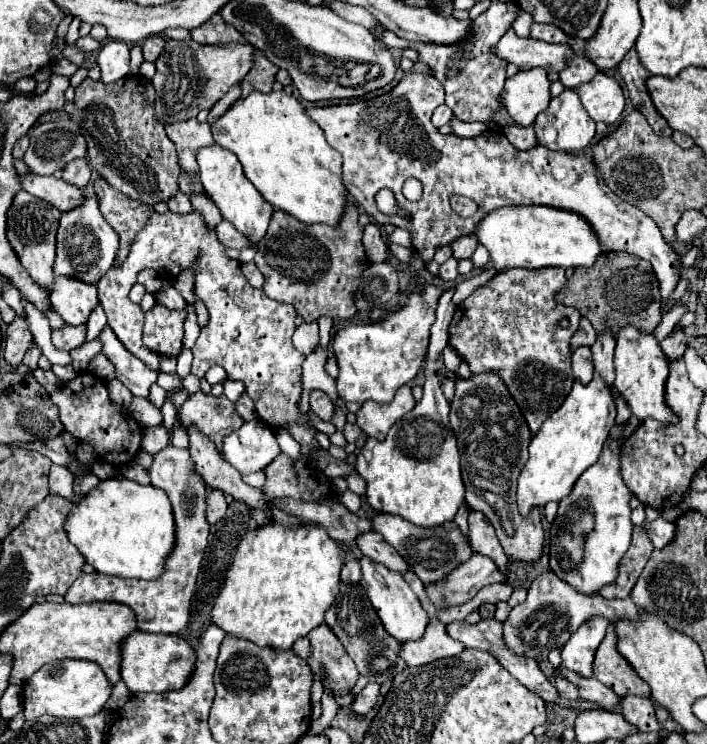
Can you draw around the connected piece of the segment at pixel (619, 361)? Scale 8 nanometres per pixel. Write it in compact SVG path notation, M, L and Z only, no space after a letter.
M627 326L619 332L617 348L615 348L615 372L617 378L613 390L627 400L631 412L639 420L653 418L663 424L671 424L671 426L677 424L677 416L673 414L673 410L669 410L665 402L665 382L669 376L669 366L659 348L659 342L651 334L641 334L633 326Z

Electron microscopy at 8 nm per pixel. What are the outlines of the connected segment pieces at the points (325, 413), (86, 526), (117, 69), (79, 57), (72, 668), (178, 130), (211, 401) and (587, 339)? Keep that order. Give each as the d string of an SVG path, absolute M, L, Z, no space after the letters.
M321 390L311 392L311 410L321 420L331 420L331 416L333 416L333 404L331 404L329 396Z
M109 478L89 490L83 500L73 504L63 528L87 564L99 574L119 578L159 578L163 562L175 544L175 522L167 494L127 478Z
M109 40L103 44L97 56L103 84L111 84L129 74L129 46L125 42Z
M65 44L63 50L61 50L63 58L67 58L69 62L77 64L77 66L83 66L83 60L85 60L85 54L77 48L77 44Z
M57 660L39 668L23 684L23 714L27 720L37 720L43 714L77 720L83 716L95 716L107 698L111 696L111 684L103 670L89 660Z
M191 118L191 120L183 120L183 122L165 124L165 132L167 132L169 140L175 144L179 166L185 172L199 174L199 166L195 162L195 152L201 146L213 144L209 124L201 124L197 118Z
M197 392L193 394L181 408L179 408L179 418L177 424L195 424L197 430L201 430L207 438L211 438L217 448L223 446L223 438L231 434L235 428L243 424L239 414L235 412L233 404L225 396L211 396Z
M581 318L581 324L579 324L579 330L573 334L571 338L571 350L577 350L579 346L593 346L595 342L595 328L591 326L591 322L587 318Z

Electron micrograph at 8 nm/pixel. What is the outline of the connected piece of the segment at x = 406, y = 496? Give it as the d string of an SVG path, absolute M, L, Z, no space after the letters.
M453 286L445 290L437 306L437 320L431 328L431 342L425 362L427 382L423 386L423 398L415 404L415 408L409 414L405 414L399 422L393 424L383 442L367 438L365 446L357 454L355 464L359 476L367 482L367 502L371 504L371 508L375 508L377 512L397 514L413 522L415 526L425 528L451 522L457 514L457 508L465 502L465 486L461 480L457 440L449 428L449 402L445 400L439 388L437 376L437 362L447 346L447 330L455 312L455 304L451 302L453 292Z

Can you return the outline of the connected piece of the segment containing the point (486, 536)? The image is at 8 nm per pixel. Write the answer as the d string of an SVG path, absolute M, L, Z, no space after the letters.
M481 512L469 514L469 544L473 552L489 556L495 562L495 566L499 566L499 570L503 570L505 574L509 572L509 560L503 554L503 548L495 536L493 526L485 520Z

